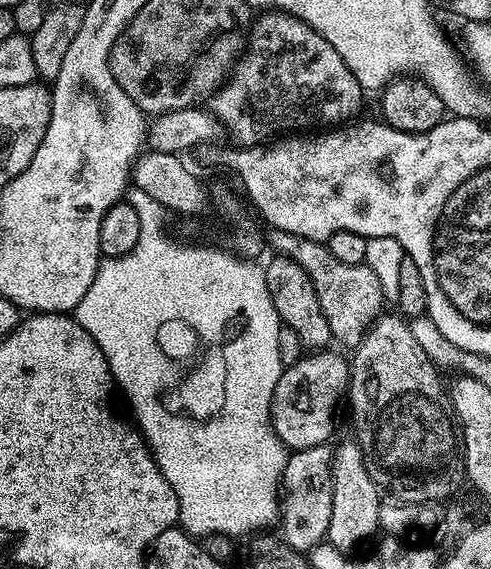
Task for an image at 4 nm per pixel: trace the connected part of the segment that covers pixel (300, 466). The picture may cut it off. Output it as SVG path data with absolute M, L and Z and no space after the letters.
M320 443L302 451L293 451L285 463L283 498L279 503L279 528L285 544L296 551L307 553L316 543L328 536L331 525L331 469L334 448Z

